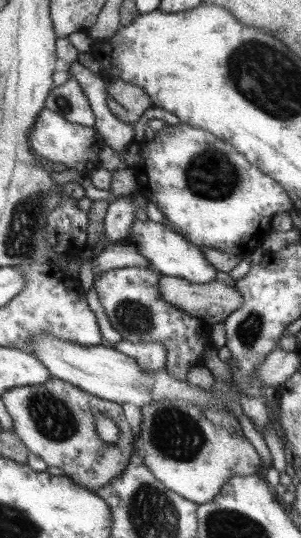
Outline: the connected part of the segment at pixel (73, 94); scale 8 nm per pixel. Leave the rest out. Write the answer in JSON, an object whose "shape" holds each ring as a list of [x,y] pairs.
{"shape":[[[68,75],[63,85],[50,89],[46,95],[45,108],[63,115],[70,123],[95,127],[95,115],[88,98],[72,75]]]}

